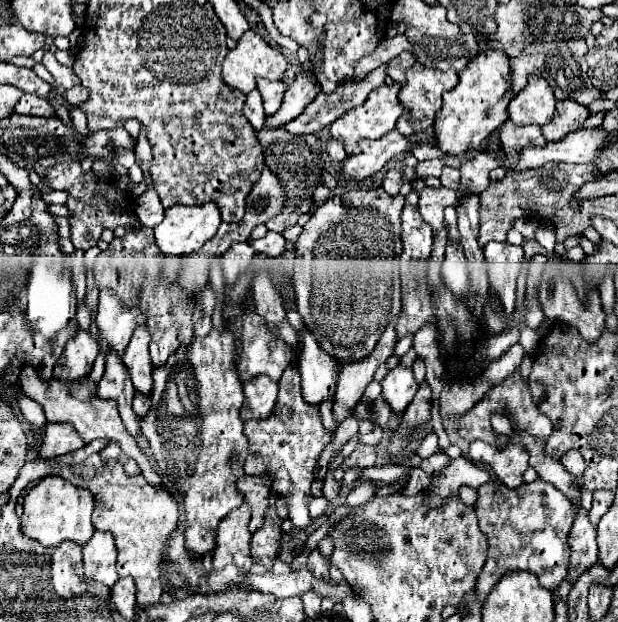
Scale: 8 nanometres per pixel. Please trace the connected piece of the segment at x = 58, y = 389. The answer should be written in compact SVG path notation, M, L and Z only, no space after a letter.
M24 369L24 377L20 377L20 387L22 391L38 401L42 407L44 407L44 413L46 413L46 419L50 423L70 423L74 425L74 429L80 433L80 437L84 437L86 443L90 443L92 439L110 439L114 443L120 445L120 449L132 457L138 467L140 467L140 473L154 485L154 487L160 487L164 489L162 485L162 477L154 471L154 467L150 465L148 461L148 455L140 449L136 437L132 437L128 433L128 429L124 427L122 419L120 419L120 413L118 413L118 405L116 401L106 401L106 399L100 399L96 397L94 393L94 383L90 379L80 379L80 381L40 381L40 377L36 377L36 373L32 373L30 369Z

